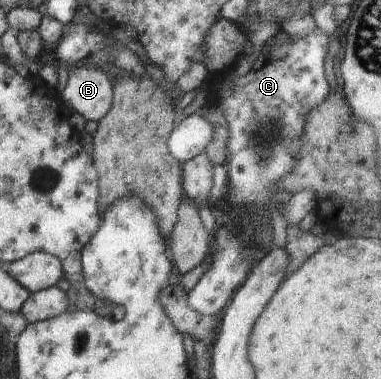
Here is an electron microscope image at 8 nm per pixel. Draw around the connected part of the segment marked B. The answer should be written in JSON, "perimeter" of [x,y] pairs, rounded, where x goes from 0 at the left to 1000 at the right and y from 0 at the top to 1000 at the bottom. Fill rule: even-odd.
{"perimeter":[[[205,174],[178,187],[178,214],[160,243],[163,261],[228,317],[265,319],[286,282],[297,232],[270,185]]]}

